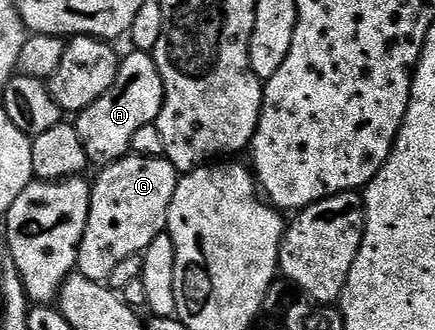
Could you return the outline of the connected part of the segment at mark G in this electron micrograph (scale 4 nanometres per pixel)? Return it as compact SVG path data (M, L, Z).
M127 153L124 158L115 163L105 164L98 175L98 180L93 180L90 189L90 212L88 225L84 229L84 237L80 241L78 250L77 274L88 277L88 281L106 283L112 277L112 269L120 265L127 257L141 255L166 231L168 209L172 209L172 197L176 197L176 185L180 172L164 157L153 159L150 155L134 155Z

